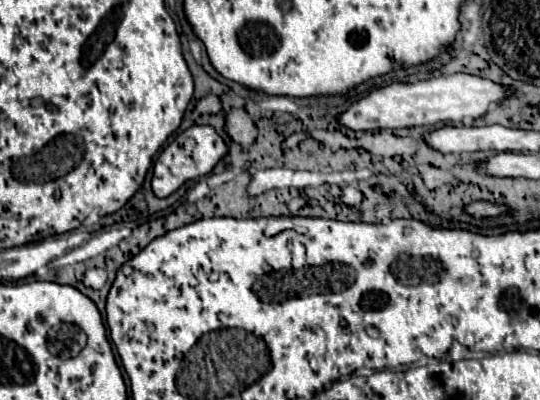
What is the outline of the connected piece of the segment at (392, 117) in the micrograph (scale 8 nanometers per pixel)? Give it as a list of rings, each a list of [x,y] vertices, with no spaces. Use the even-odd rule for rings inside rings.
[[[453,73],[441,75],[427,81],[415,83],[391,83],[379,89],[373,89],[369,95],[361,97],[347,111],[337,115],[339,125],[353,131],[373,131],[373,129],[399,129],[399,127],[421,127],[421,125],[437,125],[447,121],[463,121],[465,117],[483,117],[487,113],[489,103],[499,103],[513,91],[497,85],[489,79],[475,77],[469,73]]]

